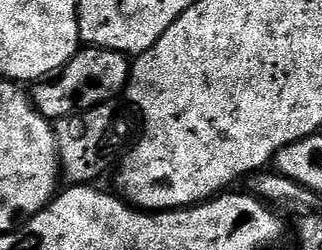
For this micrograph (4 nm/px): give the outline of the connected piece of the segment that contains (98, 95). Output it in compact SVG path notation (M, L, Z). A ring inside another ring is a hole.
M104 47L80 49L66 67L54 77L36 82L30 88L29 98L45 118L52 121L81 111L90 111L92 107L110 104L114 95L122 96L131 78L132 64L122 51L107 51Z

